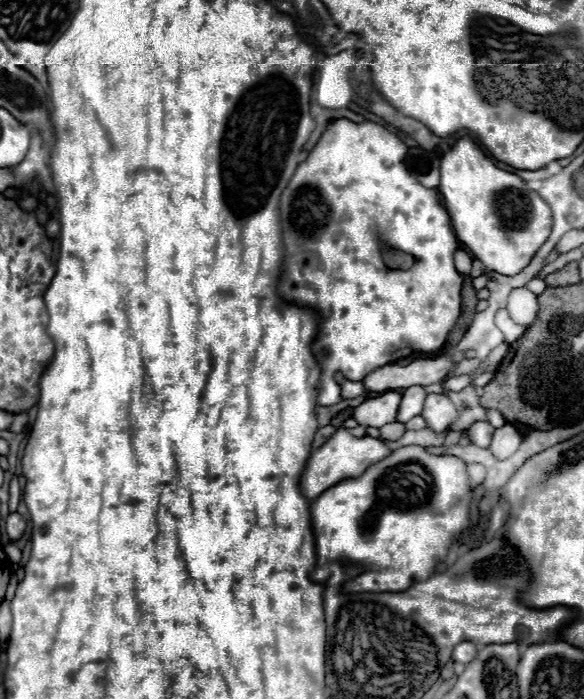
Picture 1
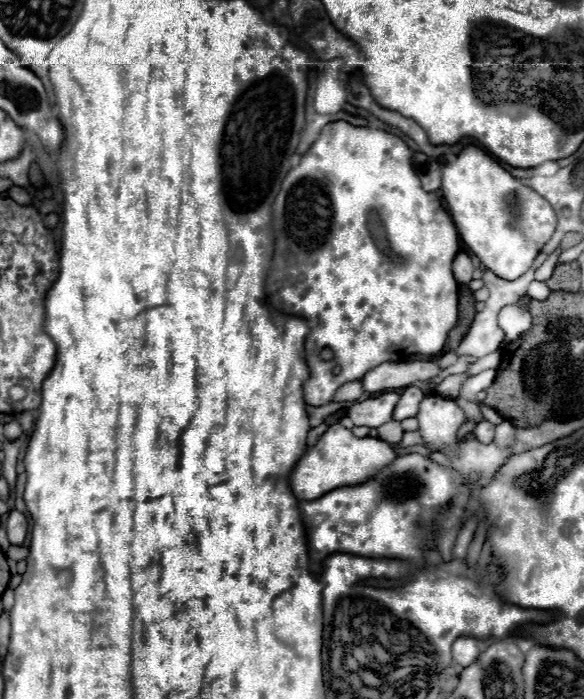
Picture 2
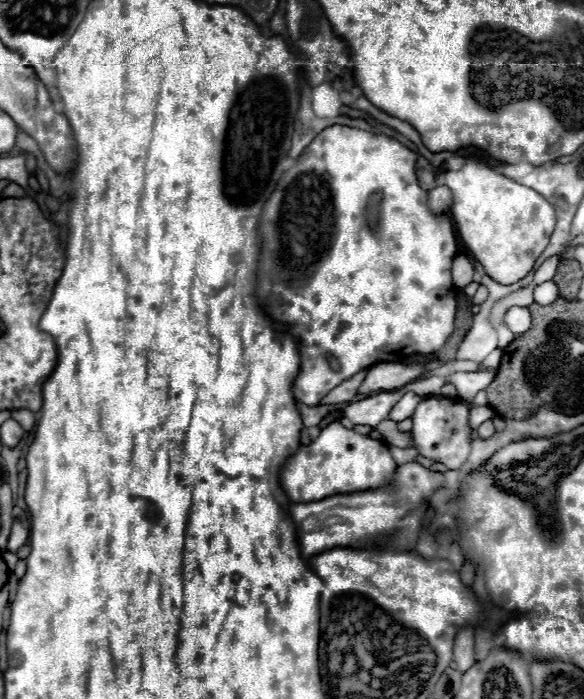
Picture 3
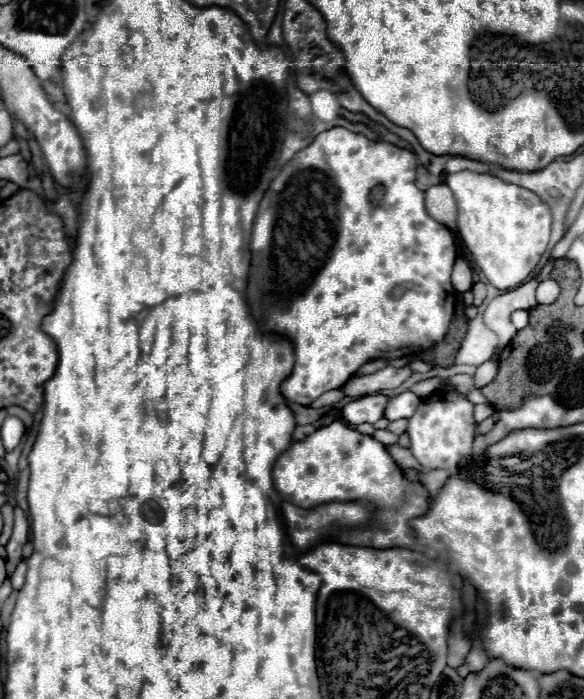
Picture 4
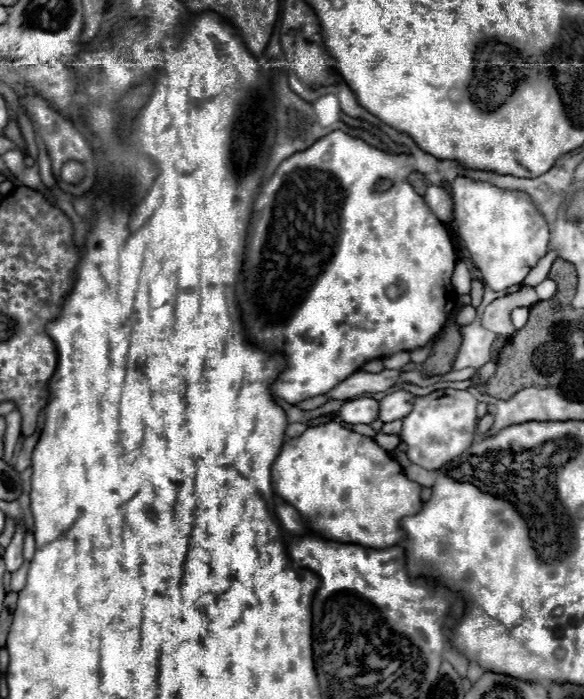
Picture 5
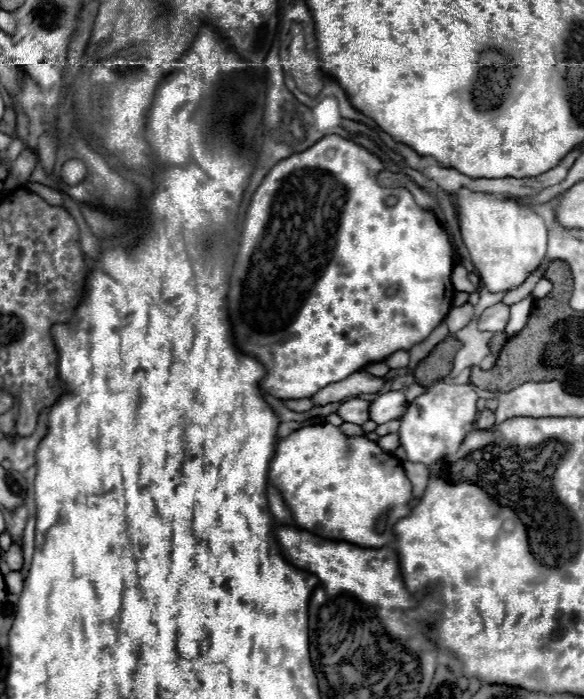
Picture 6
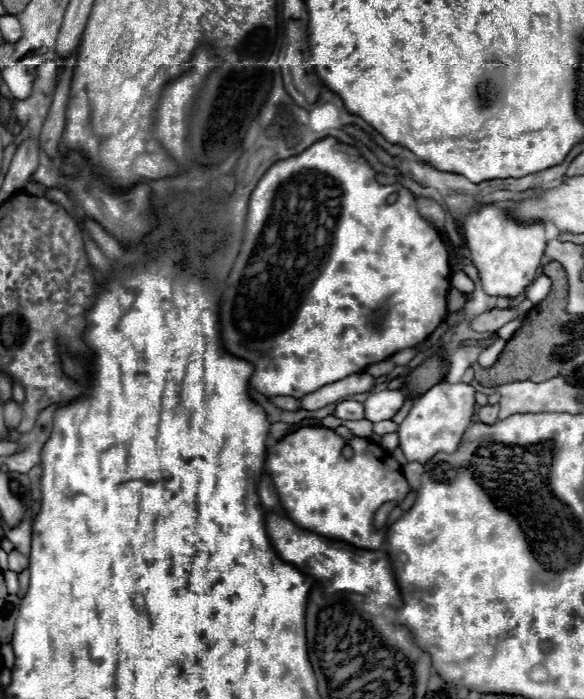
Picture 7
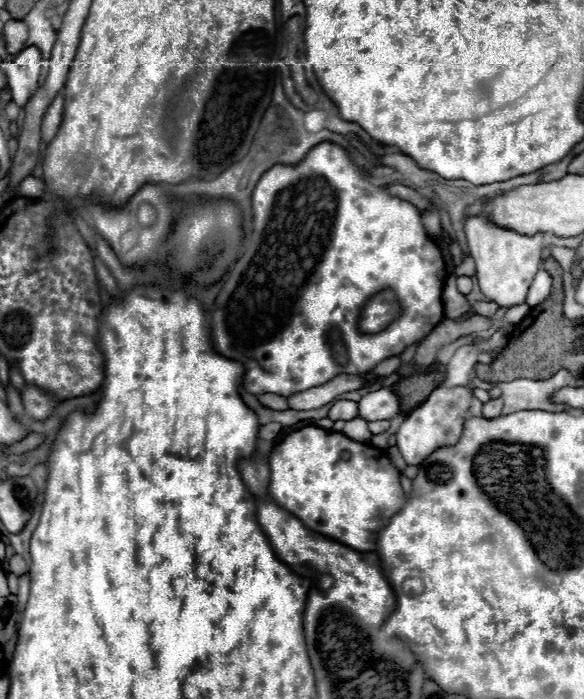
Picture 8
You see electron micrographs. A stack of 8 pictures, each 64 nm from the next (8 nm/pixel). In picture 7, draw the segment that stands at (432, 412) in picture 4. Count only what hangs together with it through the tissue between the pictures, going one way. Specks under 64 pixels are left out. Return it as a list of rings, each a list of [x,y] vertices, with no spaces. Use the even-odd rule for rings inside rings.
[[[440,382],[430,388],[424,396],[414,400],[406,420],[398,426],[398,446],[408,462],[430,460],[436,452],[454,452],[462,440],[462,434],[472,424],[476,390],[470,384],[448,384]]]

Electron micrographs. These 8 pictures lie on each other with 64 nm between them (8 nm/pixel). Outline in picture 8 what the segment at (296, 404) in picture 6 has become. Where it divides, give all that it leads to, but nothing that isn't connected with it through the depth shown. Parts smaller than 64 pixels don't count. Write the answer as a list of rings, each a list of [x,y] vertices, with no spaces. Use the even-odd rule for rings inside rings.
[[[258,394],[256,398],[266,408],[272,408],[272,410],[288,410],[288,404],[286,404],[286,398],[284,396],[278,396],[278,394]]]

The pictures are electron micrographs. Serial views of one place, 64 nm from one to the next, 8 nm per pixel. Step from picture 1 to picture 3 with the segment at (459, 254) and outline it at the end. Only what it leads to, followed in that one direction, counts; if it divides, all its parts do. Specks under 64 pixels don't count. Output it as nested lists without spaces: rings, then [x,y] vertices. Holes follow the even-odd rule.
[[[464,254],[456,256],[452,262],[452,282],[456,288],[466,288],[472,282],[472,274],[474,274],[474,266],[470,262],[470,258],[466,258]]]

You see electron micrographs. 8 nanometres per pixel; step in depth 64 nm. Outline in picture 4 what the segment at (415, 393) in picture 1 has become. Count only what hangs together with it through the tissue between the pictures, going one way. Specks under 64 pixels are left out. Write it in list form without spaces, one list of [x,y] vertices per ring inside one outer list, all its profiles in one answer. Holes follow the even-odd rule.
[[[400,392],[388,400],[386,410],[384,410],[384,418],[390,422],[400,420],[400,418],[408,418],[408,416],[412,416],[412,412],[420,404],[420,400],[422,398],[416,396],[414,392]]]

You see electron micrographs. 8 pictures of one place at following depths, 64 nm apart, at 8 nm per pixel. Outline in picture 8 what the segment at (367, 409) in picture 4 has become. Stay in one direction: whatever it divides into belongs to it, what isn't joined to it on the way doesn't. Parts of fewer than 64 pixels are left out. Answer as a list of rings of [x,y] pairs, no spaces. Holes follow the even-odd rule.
[[[338,400],[328,412],[330,420],[352,420],[358,416],[358,404],[352,400]]]

